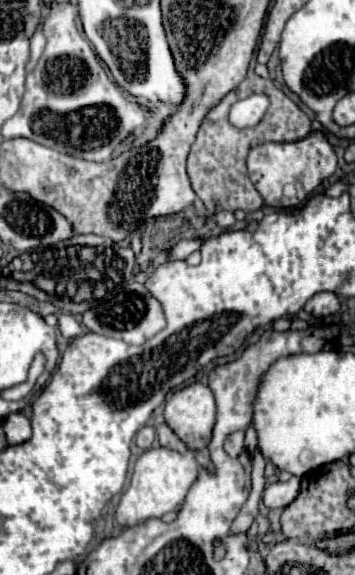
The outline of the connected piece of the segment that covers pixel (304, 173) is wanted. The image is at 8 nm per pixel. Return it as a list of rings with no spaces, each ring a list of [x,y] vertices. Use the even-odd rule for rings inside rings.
[[[314,131],[306,139],[296,141],[296,143],[264,143],[264,145],[258,145],[248,155],[248,175],[254,181],[254,187],[262,195],[264,203],[272,209],[288,209],[288,207],[302,205],[310,197],[310,193],[322,183],[322,179],[330,177],[334,173],[334,169],[336,169],[336,153],[334,153],[332,145],[324,137],[324,133],[314,133]],[[286,185],[292,185],[294,193],[284,193]]]

